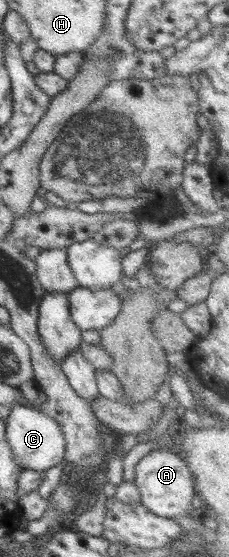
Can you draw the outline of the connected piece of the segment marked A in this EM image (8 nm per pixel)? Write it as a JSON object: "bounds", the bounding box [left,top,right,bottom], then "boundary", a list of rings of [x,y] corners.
{"bounds":[134,447,197,521],"boundary":[[[166,447],[152,449],[135,466],[134,482],[141,494],[140,502],[153,515],[175,521],[180,517],[190,516],[193,509],[191,500],[197,491],[191,470],[177,451],[171,451]]]}

